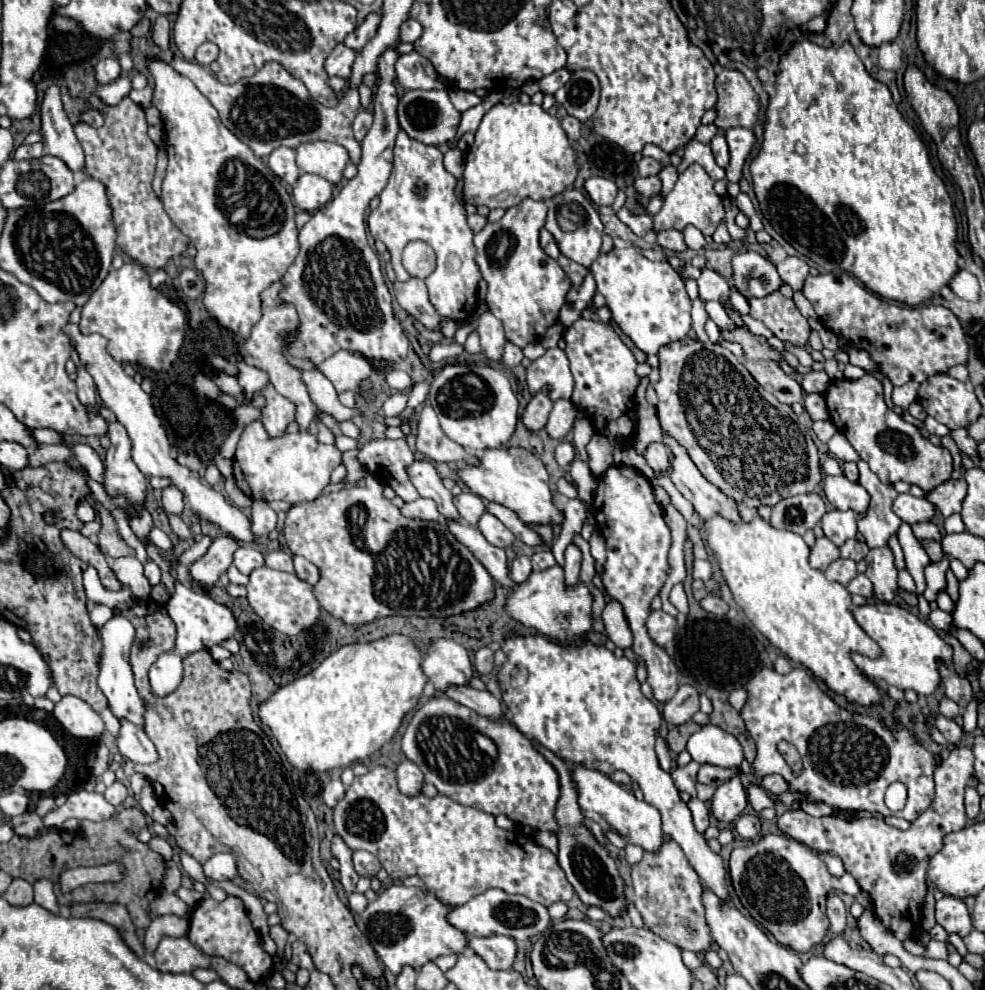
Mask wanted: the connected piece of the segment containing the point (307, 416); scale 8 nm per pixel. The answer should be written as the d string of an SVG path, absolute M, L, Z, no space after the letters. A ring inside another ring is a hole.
M278 281L278 283L272 283L266 291L262 291L262 319L252 327L250 339L238 341L238 355L246 365L266 371L270 377L270 383L276 387L276 391L280 395L284 395L286 399L290 399L292 403L296 403L298 431L306 431L314 419L316 409L314 409L310 395L306 391L306 385L302 381L302 369L290 365L288 355L286 355L286 335L290 335L290 331L294 331L294 327L298 327L298 313L294 311L294 307L290 307L290 303L286 303L280 297L282 287L284 287L284 281Z

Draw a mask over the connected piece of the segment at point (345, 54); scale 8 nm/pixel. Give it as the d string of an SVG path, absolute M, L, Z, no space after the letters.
M344 43L336 45L334 51L328 55L326 59L326 71L328 75L338 75L338 77L344 77L344 79L350 79L350 71L352 71L352 65L358 57L358 51L346 47Z

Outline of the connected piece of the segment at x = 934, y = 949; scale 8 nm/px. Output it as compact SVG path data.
M932 939L932 941L928 943L928 947L926 947L926 957L932 957L932 959L948 959L946 945Z

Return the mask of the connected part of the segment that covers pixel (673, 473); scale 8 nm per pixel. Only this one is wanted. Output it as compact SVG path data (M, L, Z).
M664 435L664 445L672 451L672 465L670 465L670 479L676 489L694 505L700 519L710 519L710 515L722 515L730 521L740 521L738 511L734 509L732 501L710 481L702 477L698 467L690 461L688 453L668 435Z

